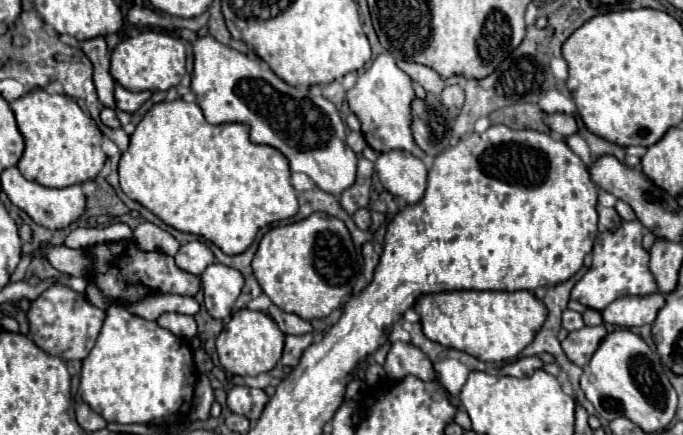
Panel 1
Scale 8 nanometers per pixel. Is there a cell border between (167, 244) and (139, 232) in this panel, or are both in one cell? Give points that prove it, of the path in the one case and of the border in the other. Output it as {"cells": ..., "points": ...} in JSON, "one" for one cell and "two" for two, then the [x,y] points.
{"cells":"one","points":[[156,231]]}

